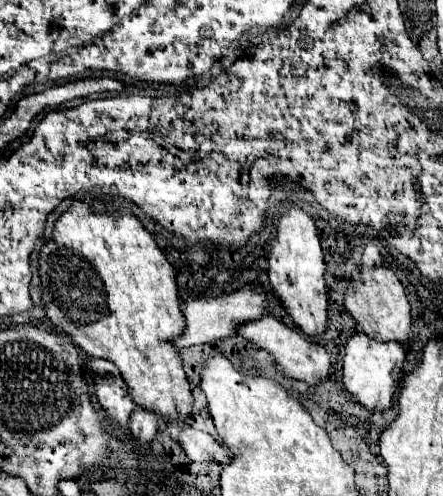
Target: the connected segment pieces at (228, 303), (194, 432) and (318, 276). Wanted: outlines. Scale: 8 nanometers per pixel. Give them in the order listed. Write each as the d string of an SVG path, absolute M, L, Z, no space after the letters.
M242 287L232 293L220 291L220 293L216 293L216 297L210 297L210 299L180 299L180 309L186 319L186 329L180 337L172 339L172 345L176 345L176 349L186 349L186 347L204 345L204 343L216 343L220 339L232 337L232 335L236 335L240 325L270 315L272 307L270 307L268 299L262 293L258 293L254 287Z
M192 425L184 427L178 435L180 447L192 461L228 461L226 447L216 443L216 439Z
M284 203L284 213L280 217L276 239L268 255L268 277L276 297L284 303L288 315L294 323L308 335L322 333L326 325L326 283L324 283L324 255L320 247L320 235L316 221L296 203Z

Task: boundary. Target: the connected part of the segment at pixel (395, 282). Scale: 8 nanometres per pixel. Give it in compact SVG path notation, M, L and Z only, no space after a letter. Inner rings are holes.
M364 267L360 269L358 277L352 279L346 295L344 295L344 307L350 311L350 315L356 319L356 323L362 327L362 331L378 341L402 341L404 345L410 343L412 331L410 331L410 305L404 293L404 287L396 273L388 267Z

